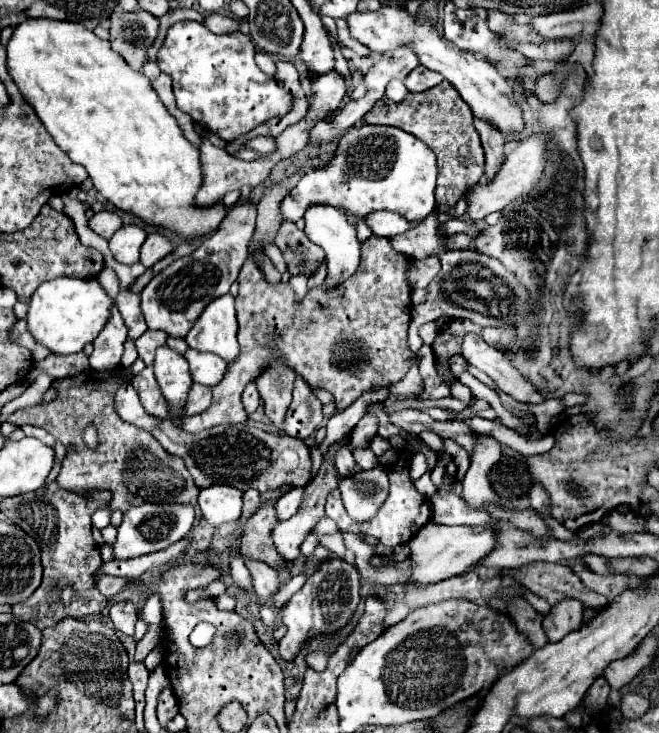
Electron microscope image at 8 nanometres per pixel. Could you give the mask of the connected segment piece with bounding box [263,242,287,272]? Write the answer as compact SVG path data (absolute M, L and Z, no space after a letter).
M265 242L263 244L265 248L265 254L273 260L273 264L275 264L275 268L279 270L279 272L285 272L287 270L287 264L285 264L285 260L283 260L283 252L279 250L279 246L277 244L273 244L273 242Z

